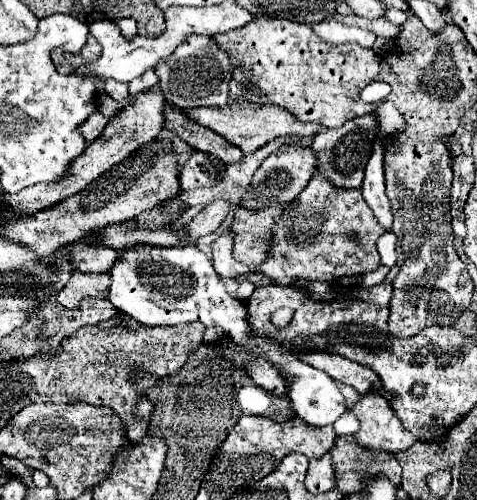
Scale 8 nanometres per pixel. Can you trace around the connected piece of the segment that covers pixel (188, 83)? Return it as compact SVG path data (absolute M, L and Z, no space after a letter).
M189 37L183 41L169 61L161 61L155 69L159 77L159 87L165 93L165 101L179 109L193 107L225 107L229 103L229 81L231 81L231 61L229 55L219 49L213 37Z

